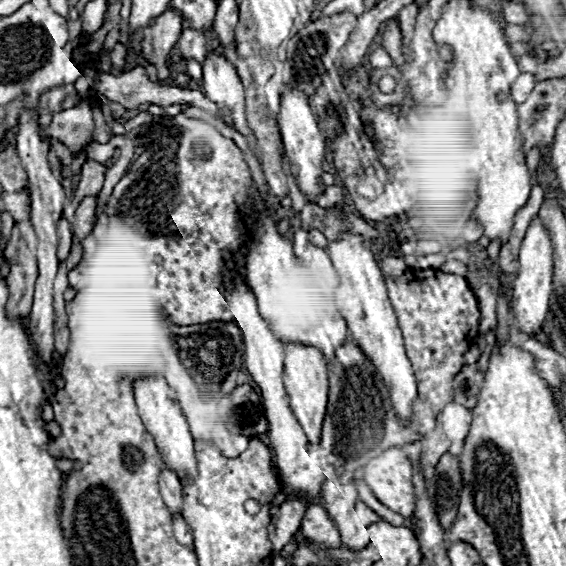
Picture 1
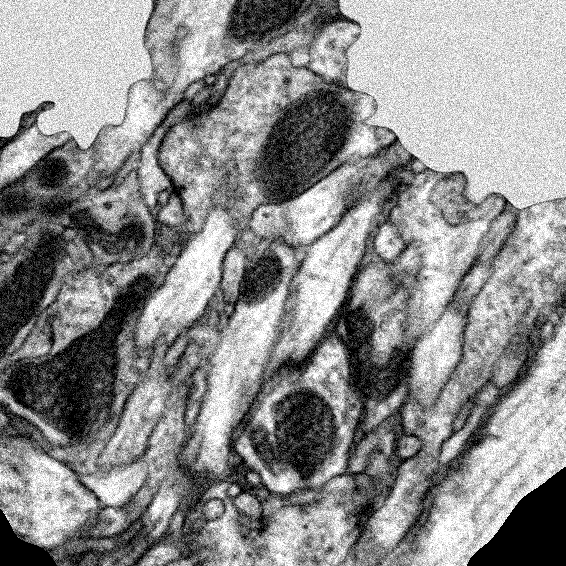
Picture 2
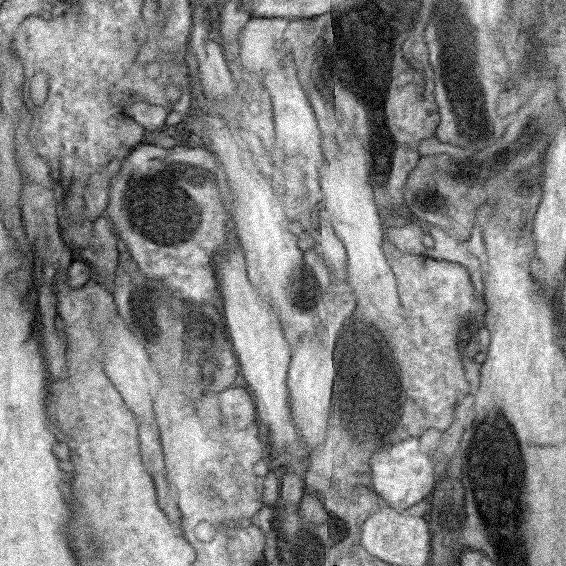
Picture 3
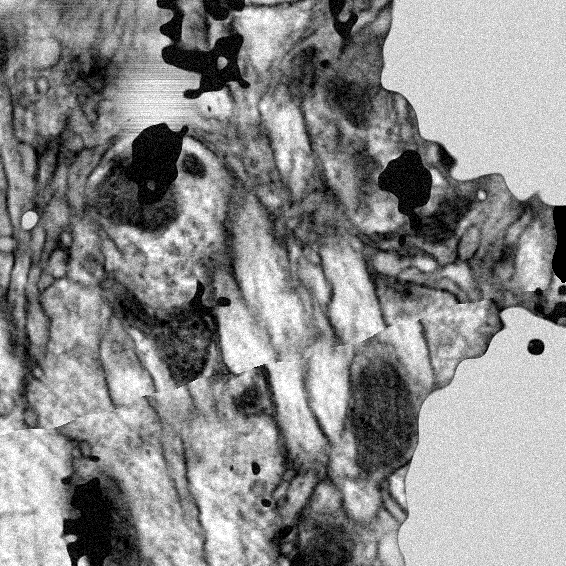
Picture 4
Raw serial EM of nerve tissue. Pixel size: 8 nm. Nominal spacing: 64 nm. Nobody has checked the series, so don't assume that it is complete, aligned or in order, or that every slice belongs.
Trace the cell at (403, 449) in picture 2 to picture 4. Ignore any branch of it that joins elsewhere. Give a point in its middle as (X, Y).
(58, 261)

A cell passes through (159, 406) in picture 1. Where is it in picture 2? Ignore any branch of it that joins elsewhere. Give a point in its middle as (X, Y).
(435, 356)

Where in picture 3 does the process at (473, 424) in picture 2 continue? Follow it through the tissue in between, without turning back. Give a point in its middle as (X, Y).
(48, 310)

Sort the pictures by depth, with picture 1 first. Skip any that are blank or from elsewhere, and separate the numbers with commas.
1, 4, 3, 2

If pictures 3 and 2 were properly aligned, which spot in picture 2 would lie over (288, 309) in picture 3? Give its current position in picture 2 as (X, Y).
(286, 273)

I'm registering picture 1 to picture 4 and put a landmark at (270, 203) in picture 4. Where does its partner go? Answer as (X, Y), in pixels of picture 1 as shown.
(277, 185)

